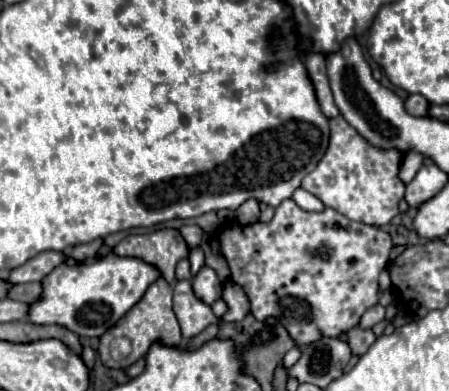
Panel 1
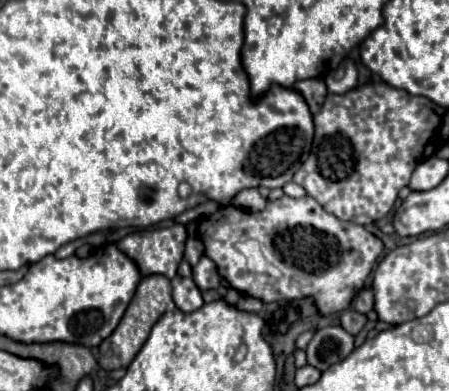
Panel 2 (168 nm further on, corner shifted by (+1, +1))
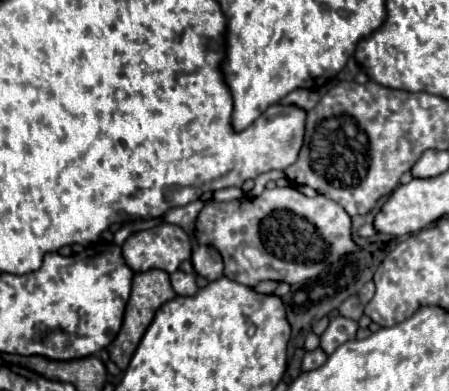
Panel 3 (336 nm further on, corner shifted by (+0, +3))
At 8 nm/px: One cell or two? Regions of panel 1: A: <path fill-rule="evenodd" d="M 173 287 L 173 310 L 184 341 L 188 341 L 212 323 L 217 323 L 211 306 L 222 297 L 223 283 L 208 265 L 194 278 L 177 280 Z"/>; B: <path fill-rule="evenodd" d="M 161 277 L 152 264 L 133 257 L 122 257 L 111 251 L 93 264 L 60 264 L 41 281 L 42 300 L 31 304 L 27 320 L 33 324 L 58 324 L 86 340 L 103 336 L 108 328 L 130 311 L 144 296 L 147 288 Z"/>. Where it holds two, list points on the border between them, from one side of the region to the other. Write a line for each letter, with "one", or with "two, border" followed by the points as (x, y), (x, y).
A: two, border (191, 281), (191, 288), (194, 294), (210, 306)
B: one

